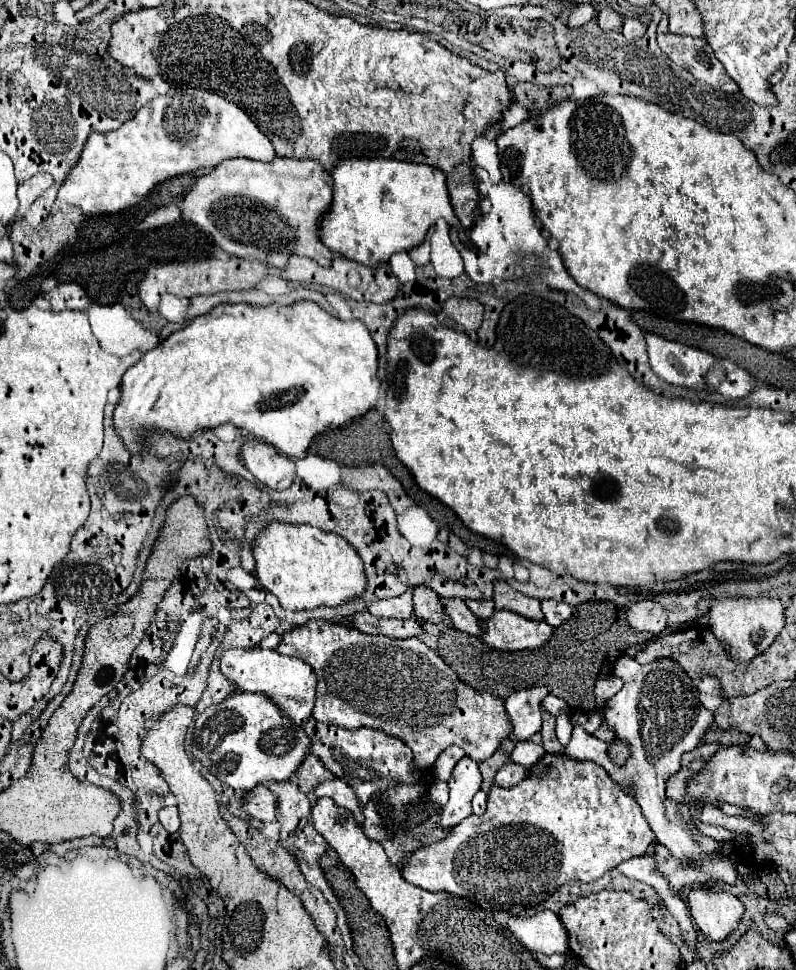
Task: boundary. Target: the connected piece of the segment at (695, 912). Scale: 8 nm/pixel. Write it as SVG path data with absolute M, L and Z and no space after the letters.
M694 890L688 894L692 918L700 932L714 944L724 942L740 924L746 906L728 892Z

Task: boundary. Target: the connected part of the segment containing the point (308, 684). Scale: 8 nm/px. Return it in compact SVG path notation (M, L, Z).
M254 648L254 650L226 650L222 654L222 672L244 692L264 692L270 696L298 726L304 726L316 702L316 674L310 664L304 664L300 658L290 658L272 650Z

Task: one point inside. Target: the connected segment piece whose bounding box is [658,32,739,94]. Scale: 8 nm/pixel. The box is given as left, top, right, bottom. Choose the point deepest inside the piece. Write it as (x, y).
(694, 54)

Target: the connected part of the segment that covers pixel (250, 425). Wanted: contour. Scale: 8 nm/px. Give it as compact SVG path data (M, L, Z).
M298 300L290 306L280 306L280 304L268 304L268 306L220 304L214 310L210 310L208 314L194 318L186 328L170 334L164 342L160 342L156 348L148 350L132 368L126 370L126 374L122 376L122 386L120 386L120 402L114 410L114 430L130 454L144 454L150 450L150 444L146 438L152 432L168 432L168 434L178 436L178 438L190 438L190 436L194 436L196 430L212 430L212 428L218 428L226 422L232 422L236 428L246 430L248 434L256 436L260 442L266 442L266 444L278 448L284 456L298 460L298 458L306 456L308 446L314 440L314 436L318 436L320 432L324 432L328 428L344 426L346 422L362 416L364 412L368 412L370 408L376 406L376 400L380 394L380 380L376 376L376 368L378 368L378 350L376 350L376 344L370 338L366 326L360 320L344 322L344 320L328 314L326 310L322 310L318 304L314 304L310 300Z

